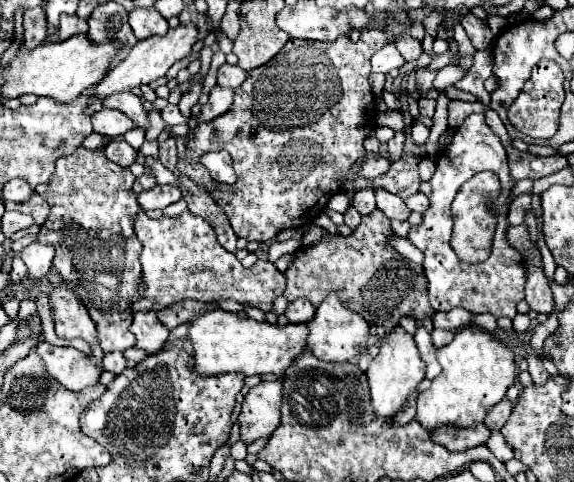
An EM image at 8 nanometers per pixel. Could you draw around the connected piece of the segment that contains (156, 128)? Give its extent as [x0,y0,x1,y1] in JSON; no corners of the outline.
[145,110,165,140]

